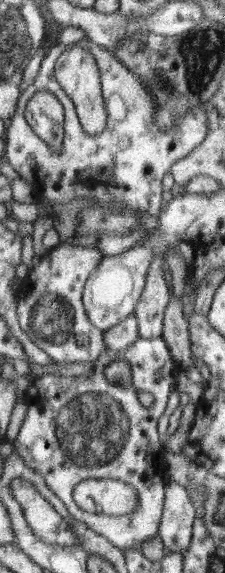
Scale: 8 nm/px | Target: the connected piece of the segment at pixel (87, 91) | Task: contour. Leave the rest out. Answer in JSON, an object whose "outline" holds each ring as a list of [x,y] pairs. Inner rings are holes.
{"outline":[[[81,44],[68,46],[65,52],[59,55],[54,71],[62,92],[67,93],[67,96],[73,101],[83,130],[89,135],[102,133],[107,123],[108,112],[103,102],[103,95],[101,95],[101,74],[93,54],[89,49],[83,48]]]}

